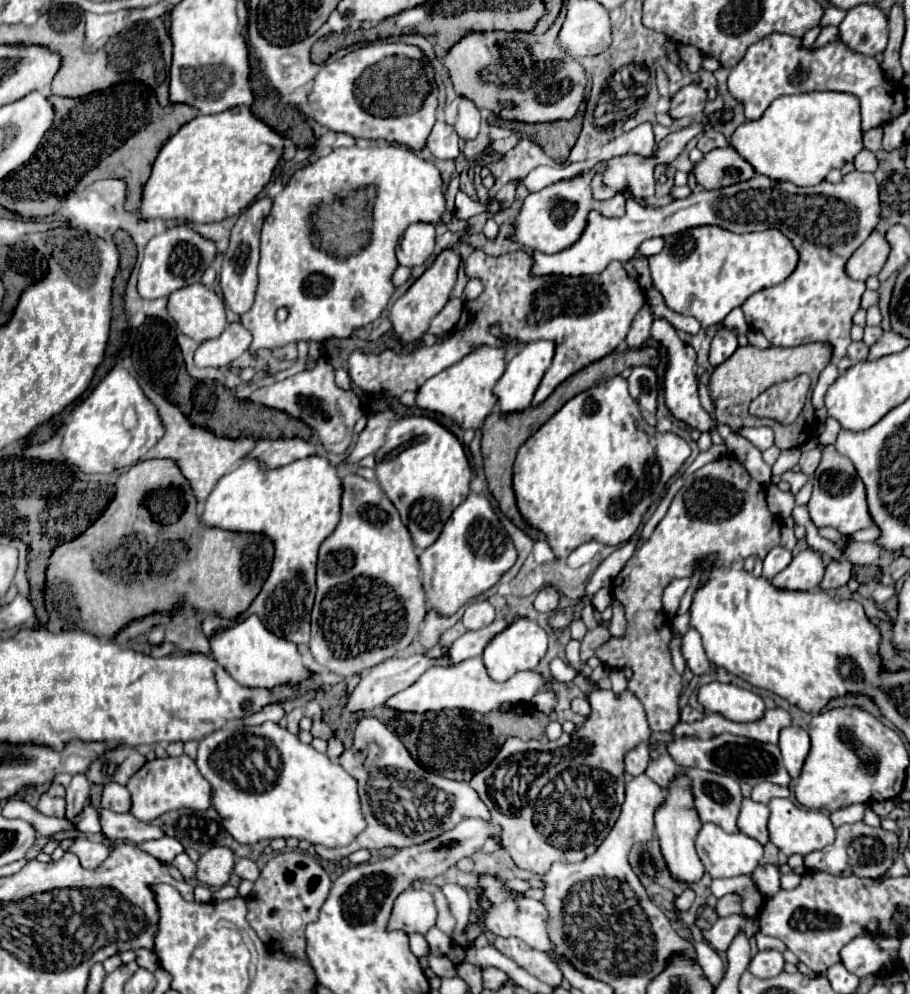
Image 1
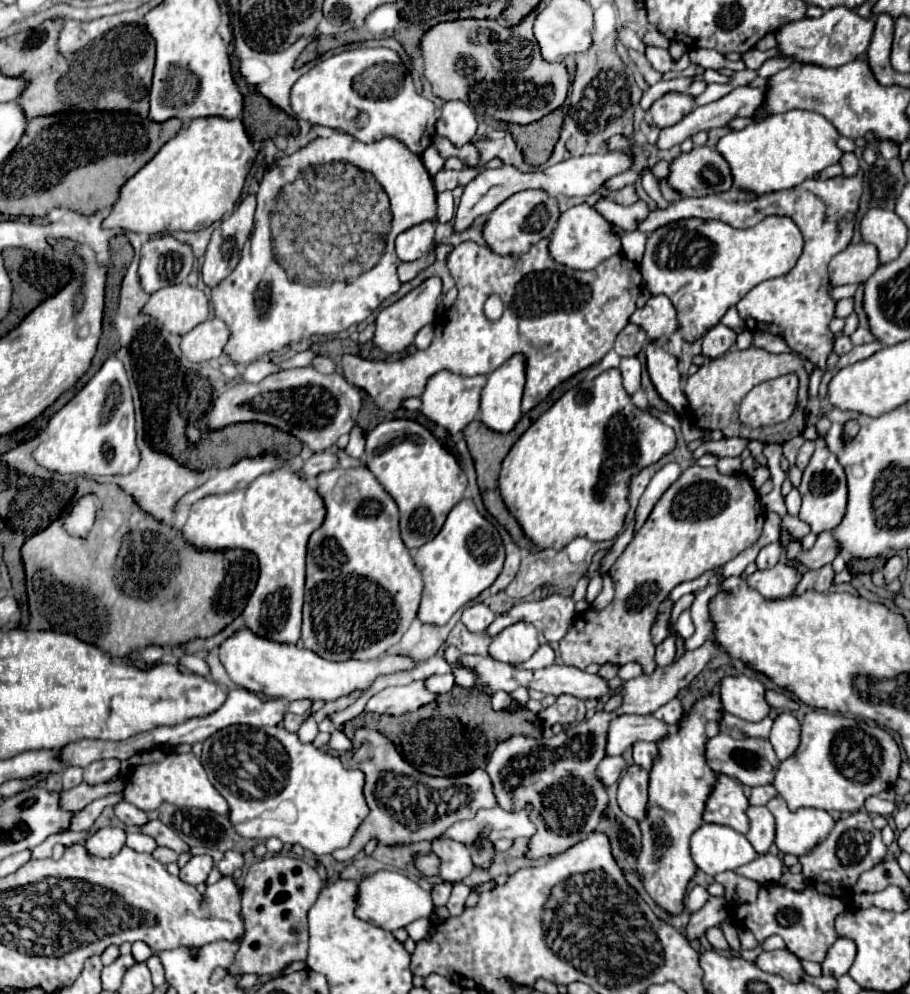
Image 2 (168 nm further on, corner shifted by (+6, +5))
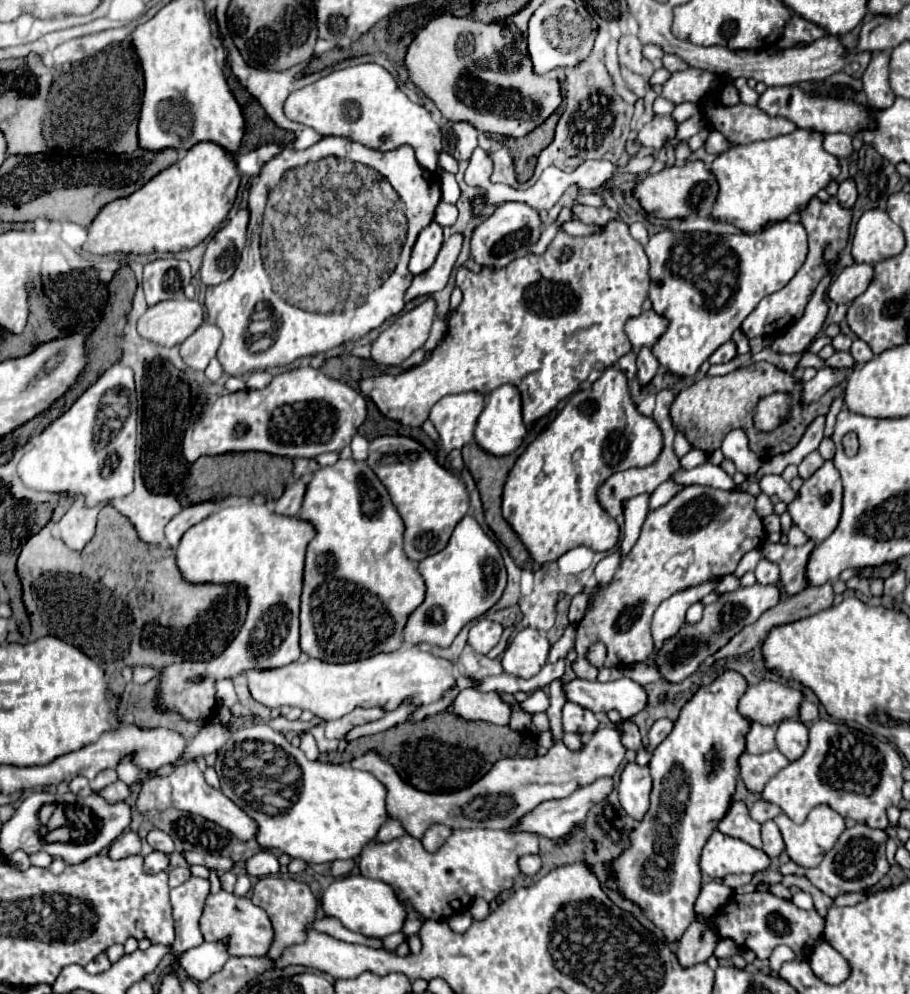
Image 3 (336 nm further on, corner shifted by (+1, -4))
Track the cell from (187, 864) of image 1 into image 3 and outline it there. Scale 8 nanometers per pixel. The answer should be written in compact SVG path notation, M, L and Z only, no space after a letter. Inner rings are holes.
M152 851L144 859L144 867L150 873L160 873L160 871L166 871L170 867L170 859L168 859L168 855L164 855L160 851Z

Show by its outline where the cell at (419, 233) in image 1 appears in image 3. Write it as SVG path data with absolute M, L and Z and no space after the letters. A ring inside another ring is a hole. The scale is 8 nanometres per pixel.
M432 221L416 239L416 245L412 249L410 263L408 263L410 273L420 275L426 269L430 269L440 247L442 247L442 227Z

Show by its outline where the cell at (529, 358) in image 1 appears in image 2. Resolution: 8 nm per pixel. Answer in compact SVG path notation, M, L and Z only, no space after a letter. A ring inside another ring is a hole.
M515 354L501 368L487 376L481 392L481 422L507 434L521 420L521 394L525 386L525 358Z

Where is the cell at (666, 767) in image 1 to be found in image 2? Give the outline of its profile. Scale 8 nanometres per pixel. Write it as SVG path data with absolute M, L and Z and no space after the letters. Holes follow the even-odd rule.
M635 742L633 744L633 760L641 768L649 770L653 766L655 758L657 758L657 744L655 742Z

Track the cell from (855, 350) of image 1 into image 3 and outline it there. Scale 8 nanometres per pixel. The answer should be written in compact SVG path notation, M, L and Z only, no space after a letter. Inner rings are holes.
M836 351L828 361L828 367L852 367L854 365L854 357L850 355L850 351Z

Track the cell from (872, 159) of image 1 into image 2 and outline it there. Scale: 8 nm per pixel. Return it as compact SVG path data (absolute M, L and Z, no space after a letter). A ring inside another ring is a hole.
M843 154L839 160L841 168L843 168L843 176L853 176L859 170L859 160L855 158L855 154Z

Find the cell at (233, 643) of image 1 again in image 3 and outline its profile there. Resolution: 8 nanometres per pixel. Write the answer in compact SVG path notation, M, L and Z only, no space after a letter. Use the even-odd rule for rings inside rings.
M402 647L390 655L374 655L358 663L332 665L320 659L306 663L294 661L276 669L248 669L244 673L250 695L266 707L300 707L330 721L340 719L356 707L386 707L392 711L402 699L412 697L418 705L438 701L440 695L454 685L452 663L434 657L428 651Z

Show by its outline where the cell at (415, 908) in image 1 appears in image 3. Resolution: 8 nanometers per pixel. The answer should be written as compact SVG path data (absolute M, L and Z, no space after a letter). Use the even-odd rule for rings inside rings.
M350 875L346 879L334 881L320 897L320 903L326 915L340 919L340 923L362 935L370 937L388 937L392 933L402 931L406 921L406 907L400 903L396 889L384 881L368 879L362 875Z

